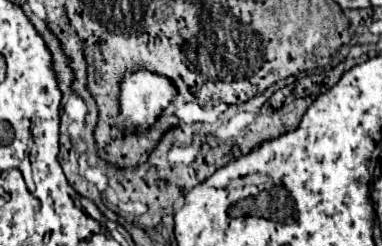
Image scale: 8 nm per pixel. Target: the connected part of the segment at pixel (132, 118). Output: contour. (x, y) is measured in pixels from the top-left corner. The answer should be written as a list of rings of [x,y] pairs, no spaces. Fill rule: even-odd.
[[[136,70],[122,82],[120,114],[136,132],[142,132],[154,124],[174,92],[176,88],[168,78],[148,70]]]

